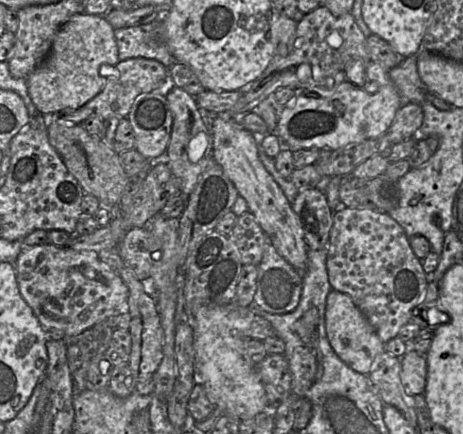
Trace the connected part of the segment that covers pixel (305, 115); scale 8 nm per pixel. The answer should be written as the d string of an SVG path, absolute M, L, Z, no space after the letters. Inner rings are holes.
M373 61L365 71L365 80L361 86L343 81L333 88L315 87L295 90L295 98L288 101L278 115L275 131L283 146L293 152L299 149L330 149L333 151L369 139L376 139L387 132L396 112L401 107L399 94L390 79L389 70Z

